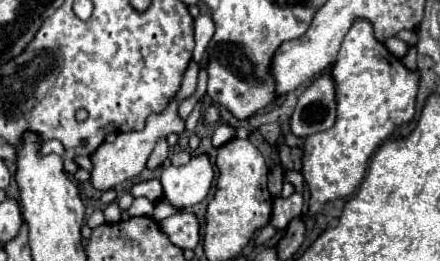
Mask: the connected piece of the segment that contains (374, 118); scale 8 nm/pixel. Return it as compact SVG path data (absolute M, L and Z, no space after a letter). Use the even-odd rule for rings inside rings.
M355 21L351 25L331 75L337 83L337 121L331 129L305 139L303 177L311 189L311 215L319 213L331 199L351 195L363 181L373 151L397 125L411 121L415 115L417 73L409 71L399 57L373 37L367 21Z

